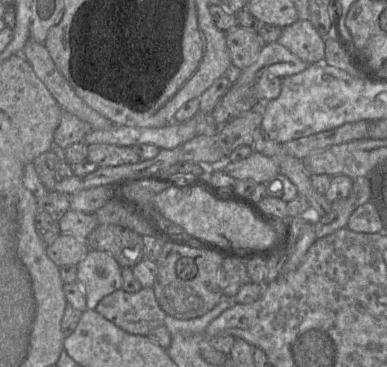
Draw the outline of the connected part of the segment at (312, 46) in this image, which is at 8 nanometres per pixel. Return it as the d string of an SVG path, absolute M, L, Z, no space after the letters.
M298 19L293 24L282 28L277 42L307 64L324 61L325 37L320 35L307 20Z

